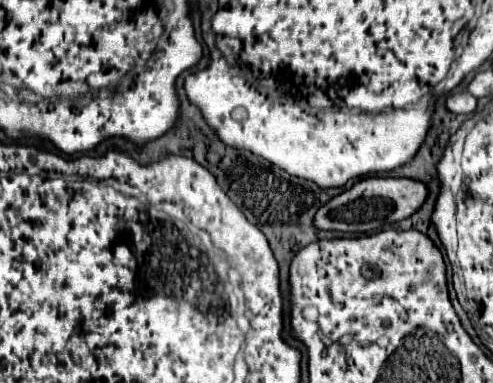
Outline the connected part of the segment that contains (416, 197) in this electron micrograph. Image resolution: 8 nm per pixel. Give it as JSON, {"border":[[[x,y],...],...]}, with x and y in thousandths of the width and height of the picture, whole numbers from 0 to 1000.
{"border":[[[738,465],[722,475],[710,496],[686,507],[641,559],[641,590],[649,601],[690,601],[751,611],[767,606],[791,585],[807,585],[832,569],[868,517],[868,486],[836,465]]]}

